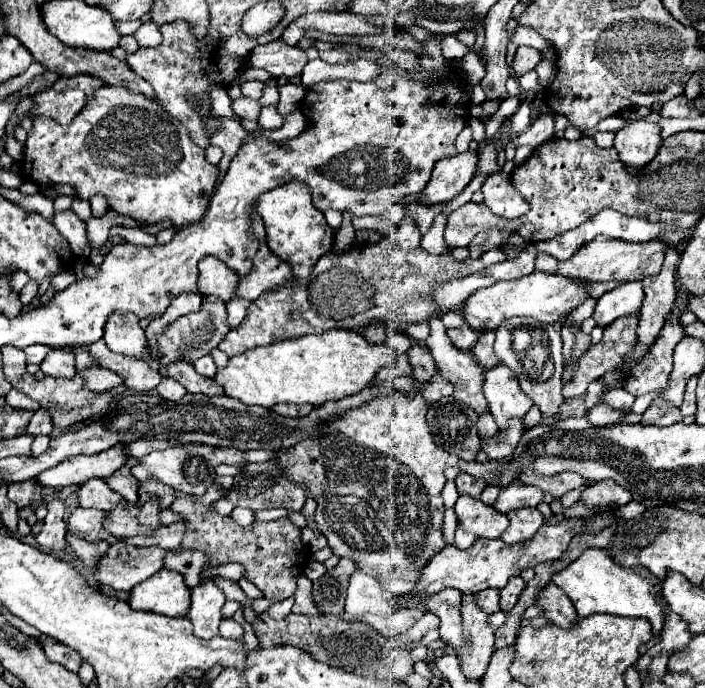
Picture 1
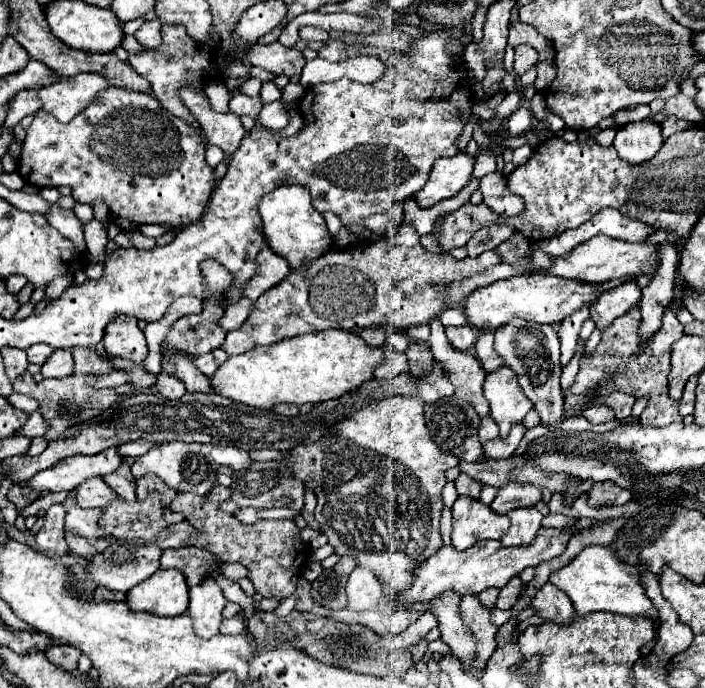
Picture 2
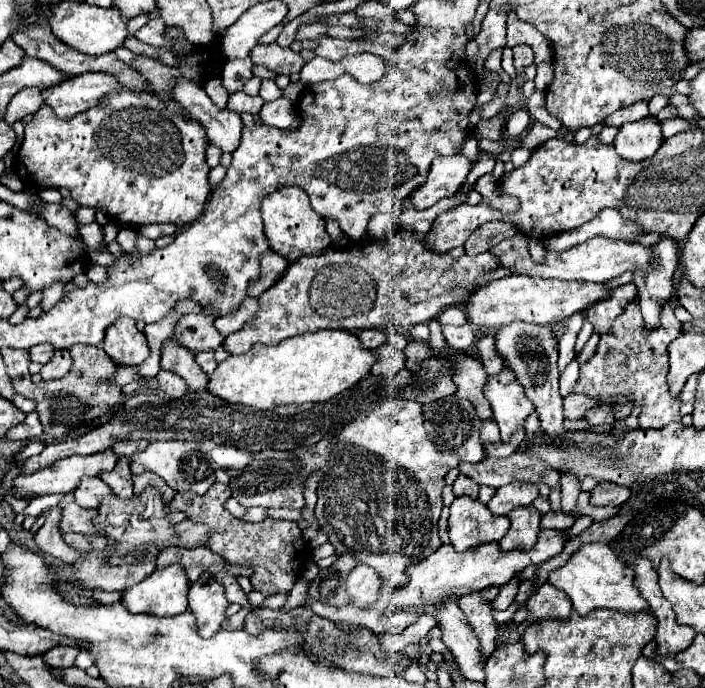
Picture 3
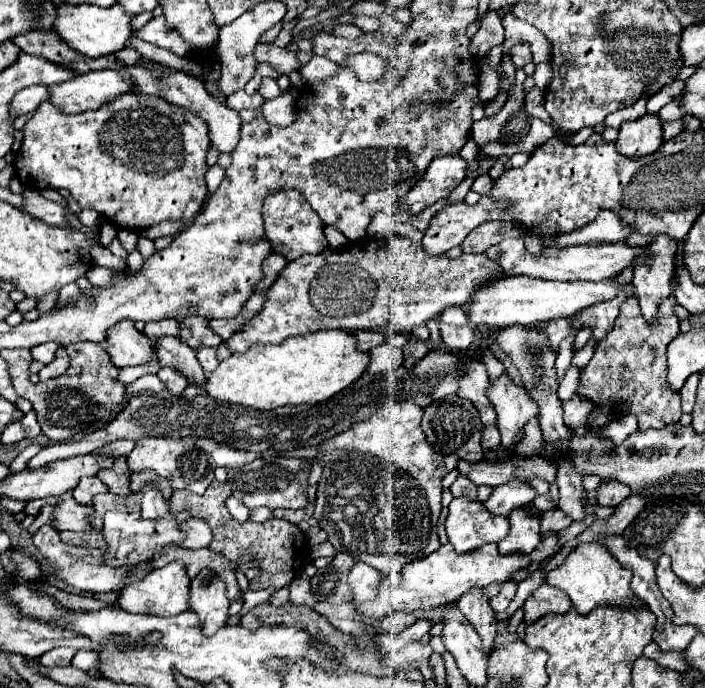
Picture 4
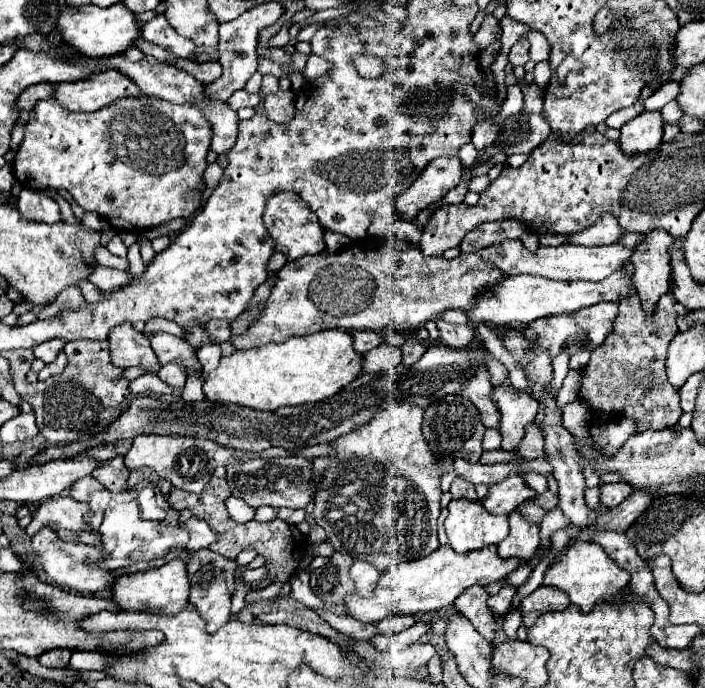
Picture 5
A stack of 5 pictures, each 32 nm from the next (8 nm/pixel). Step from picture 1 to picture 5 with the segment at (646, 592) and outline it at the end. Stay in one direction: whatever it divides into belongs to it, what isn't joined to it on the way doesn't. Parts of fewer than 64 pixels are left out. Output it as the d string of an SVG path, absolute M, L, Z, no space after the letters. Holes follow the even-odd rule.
M580 542L574 546L568 546L566 554L562 556L560 562L556 562L554 566L550 566L544 574L544 582L546 586L556 586L560 590L564 590L572 604L580 610L580 612L590 612L594 608L594 604L598 602L606 602L612 596L620 598L624 592L628 592L628 584L630 584L630 572L622 570L606 552L600 544L592 544L592 542Z

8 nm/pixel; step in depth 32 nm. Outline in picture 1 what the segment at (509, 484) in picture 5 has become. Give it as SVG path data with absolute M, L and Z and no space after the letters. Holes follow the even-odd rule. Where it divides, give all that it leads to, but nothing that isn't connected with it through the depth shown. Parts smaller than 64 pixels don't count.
M512 482L508 488L502 488L494 508L498 512L510 512L524 506L538 506L544 498L544 492L536 486L524 486L522 482Z

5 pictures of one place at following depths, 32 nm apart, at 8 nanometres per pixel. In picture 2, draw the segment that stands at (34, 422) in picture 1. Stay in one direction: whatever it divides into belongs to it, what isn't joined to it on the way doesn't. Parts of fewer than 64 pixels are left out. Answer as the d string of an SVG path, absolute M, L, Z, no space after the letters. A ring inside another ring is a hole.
M36 410L36 412L30 414L28 422L24 424L24 428L20 428L20 432L16 432L16 436L30 436L30 438L34 438L34 436L44 436L46 432L48 432L48 424L44 422L42 412Z

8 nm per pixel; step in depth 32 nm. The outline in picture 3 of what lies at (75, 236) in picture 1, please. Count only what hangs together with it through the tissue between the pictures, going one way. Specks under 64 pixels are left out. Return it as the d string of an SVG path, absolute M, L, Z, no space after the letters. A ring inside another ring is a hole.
M44 204L44 208L42 208L38 214L42 214L44 220L46 220L50 226L58 228L60 232L70 234L72 238L74 238L74 236L80 236L80 232L78 232L78 222L76 222L74 214L72 214L70 210L66 210L64 206L60 206L60 204Z

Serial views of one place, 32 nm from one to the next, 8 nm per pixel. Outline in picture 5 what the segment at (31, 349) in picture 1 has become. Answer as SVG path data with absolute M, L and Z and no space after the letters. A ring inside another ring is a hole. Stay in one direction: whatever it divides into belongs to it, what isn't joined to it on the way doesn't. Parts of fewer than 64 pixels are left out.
M48 340L48 342L32 348L34 358L42 360L44 364L48 364L48 362L52 362L52 360L58 356L58 352L64 348L64 344L66 344L64 340Z

